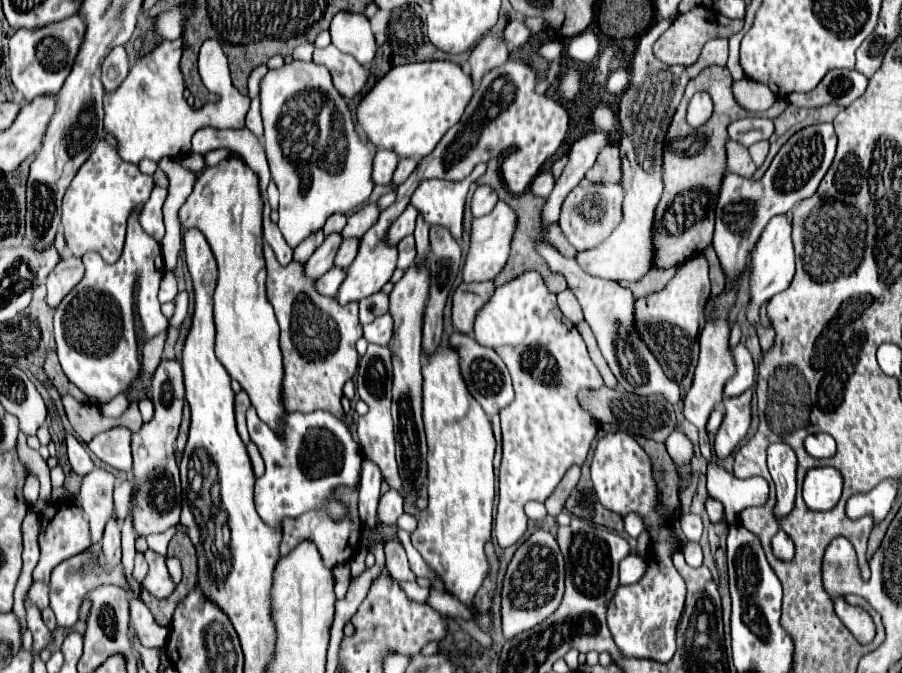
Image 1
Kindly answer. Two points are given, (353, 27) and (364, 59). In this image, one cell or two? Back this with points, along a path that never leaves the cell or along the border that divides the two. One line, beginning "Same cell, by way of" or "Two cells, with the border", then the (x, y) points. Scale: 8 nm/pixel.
Same cell, by way of (364, 43)

